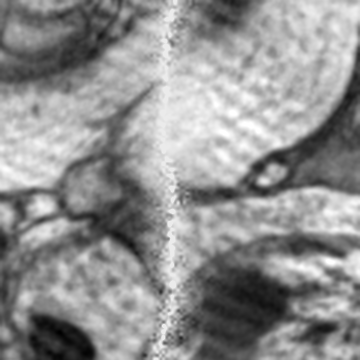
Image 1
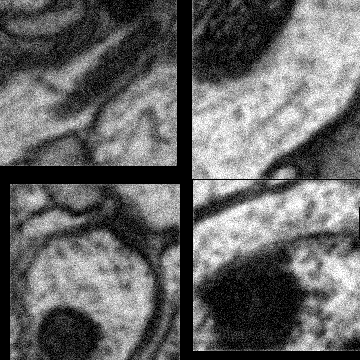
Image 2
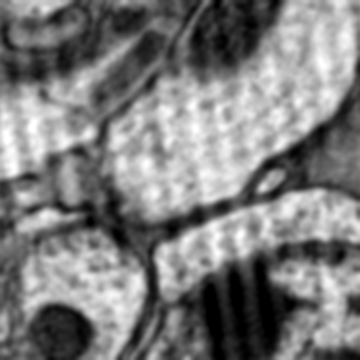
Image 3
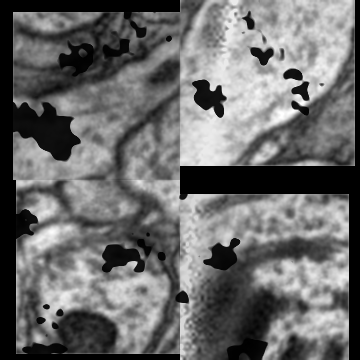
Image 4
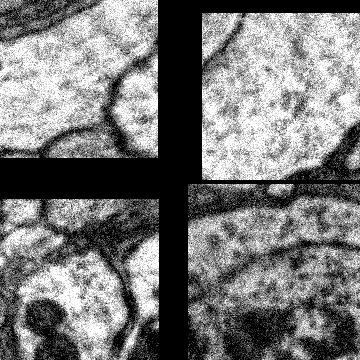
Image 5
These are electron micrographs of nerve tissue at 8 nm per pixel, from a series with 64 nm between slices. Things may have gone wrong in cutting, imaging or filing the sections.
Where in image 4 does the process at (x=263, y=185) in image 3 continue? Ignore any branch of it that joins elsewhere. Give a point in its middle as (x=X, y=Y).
(x=266, y=151)

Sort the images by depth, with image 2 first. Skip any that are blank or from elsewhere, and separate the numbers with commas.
2, 3, 4, 1, 5

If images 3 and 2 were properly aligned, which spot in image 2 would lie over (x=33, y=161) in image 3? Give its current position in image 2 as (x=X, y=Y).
(x=29, y=146)

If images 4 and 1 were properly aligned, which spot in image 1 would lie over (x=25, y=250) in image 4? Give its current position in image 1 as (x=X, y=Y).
(x=18, y=245)

